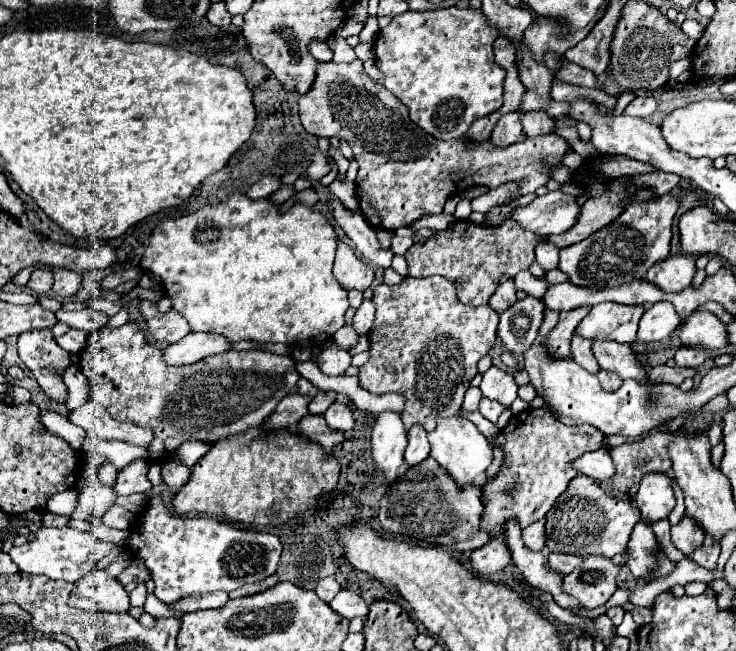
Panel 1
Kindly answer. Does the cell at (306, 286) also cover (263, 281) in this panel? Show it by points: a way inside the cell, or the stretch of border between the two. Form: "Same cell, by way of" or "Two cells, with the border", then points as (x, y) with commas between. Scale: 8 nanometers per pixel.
Same cell, by way of (306, 284)

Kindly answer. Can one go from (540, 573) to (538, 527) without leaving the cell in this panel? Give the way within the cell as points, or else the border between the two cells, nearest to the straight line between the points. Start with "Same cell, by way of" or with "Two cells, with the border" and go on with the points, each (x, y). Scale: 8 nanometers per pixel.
Two cells, with the border (523, 529), (522, 538), (524, 544), (534, 552), (544, 551)

